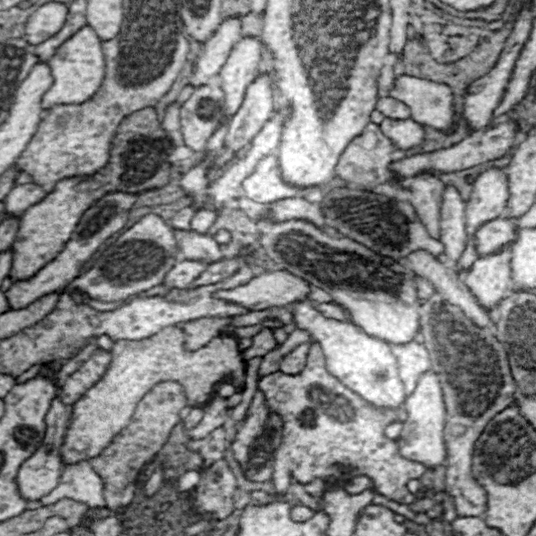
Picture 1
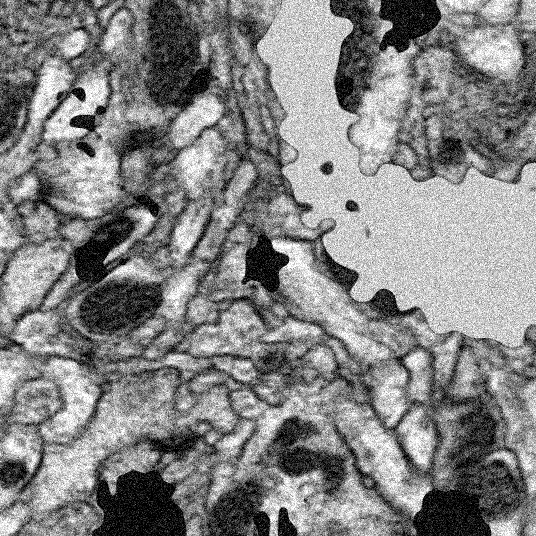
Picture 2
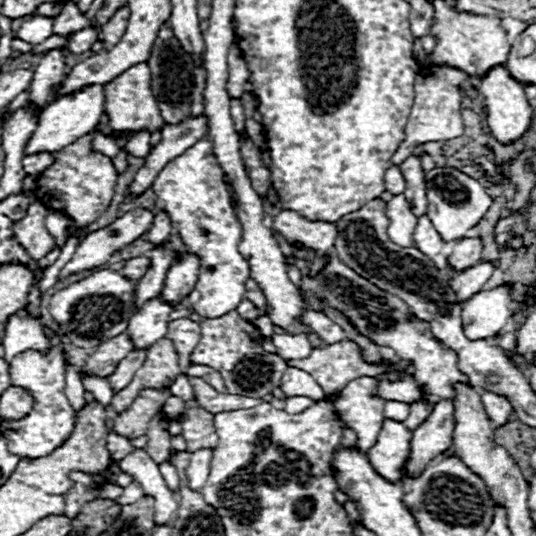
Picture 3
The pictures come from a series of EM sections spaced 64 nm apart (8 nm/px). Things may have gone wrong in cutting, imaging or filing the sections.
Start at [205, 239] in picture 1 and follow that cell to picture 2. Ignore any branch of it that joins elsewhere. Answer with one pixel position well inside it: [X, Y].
[202, 310]

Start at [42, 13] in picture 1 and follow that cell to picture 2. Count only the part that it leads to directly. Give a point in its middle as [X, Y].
[74, 44]

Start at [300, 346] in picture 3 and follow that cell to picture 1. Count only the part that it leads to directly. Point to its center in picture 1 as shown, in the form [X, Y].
[271, 289]

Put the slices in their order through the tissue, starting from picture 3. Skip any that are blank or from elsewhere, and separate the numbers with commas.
3, 2, 1

